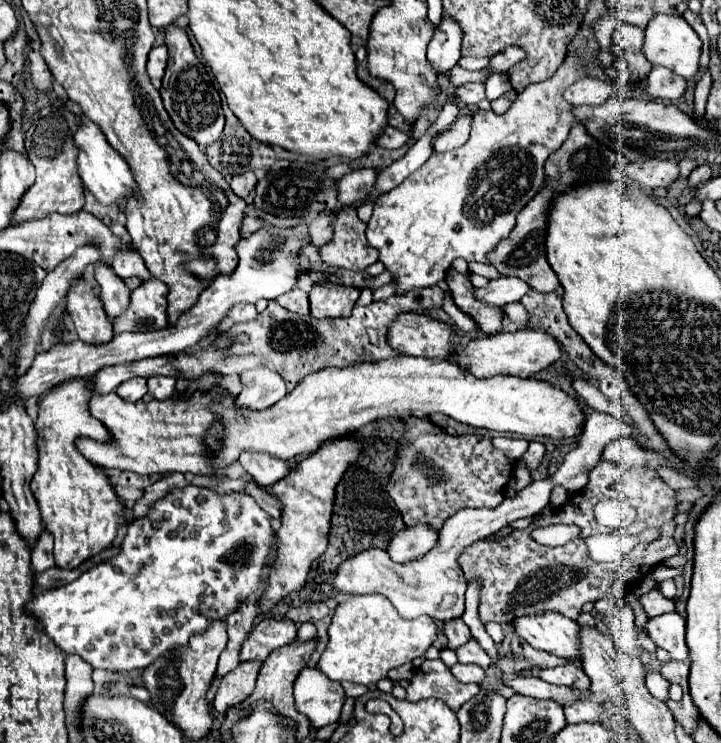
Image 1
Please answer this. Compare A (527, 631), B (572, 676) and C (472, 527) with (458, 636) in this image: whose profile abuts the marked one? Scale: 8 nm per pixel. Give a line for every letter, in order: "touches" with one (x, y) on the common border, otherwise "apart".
A: apart
B: apart
C: touches (451, 620)

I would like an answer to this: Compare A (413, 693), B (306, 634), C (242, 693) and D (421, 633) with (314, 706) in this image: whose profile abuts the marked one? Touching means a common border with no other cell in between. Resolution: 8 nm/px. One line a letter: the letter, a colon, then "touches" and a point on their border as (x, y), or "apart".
A: apart
B: apart
C: apart
D: touches (326, 675)

